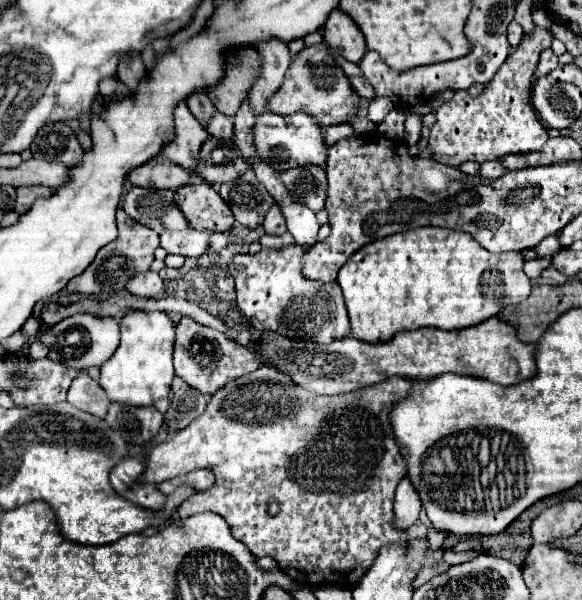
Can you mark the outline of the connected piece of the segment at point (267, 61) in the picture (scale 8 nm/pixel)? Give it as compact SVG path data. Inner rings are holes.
M276 37L260 41L256 45L256 51L260 53L260 73L250 89L250 105L256 115L266 111L266 99L278 91L278 85L282 85L282 77L292 61L292 53L288 49L286 41L280 41Z

